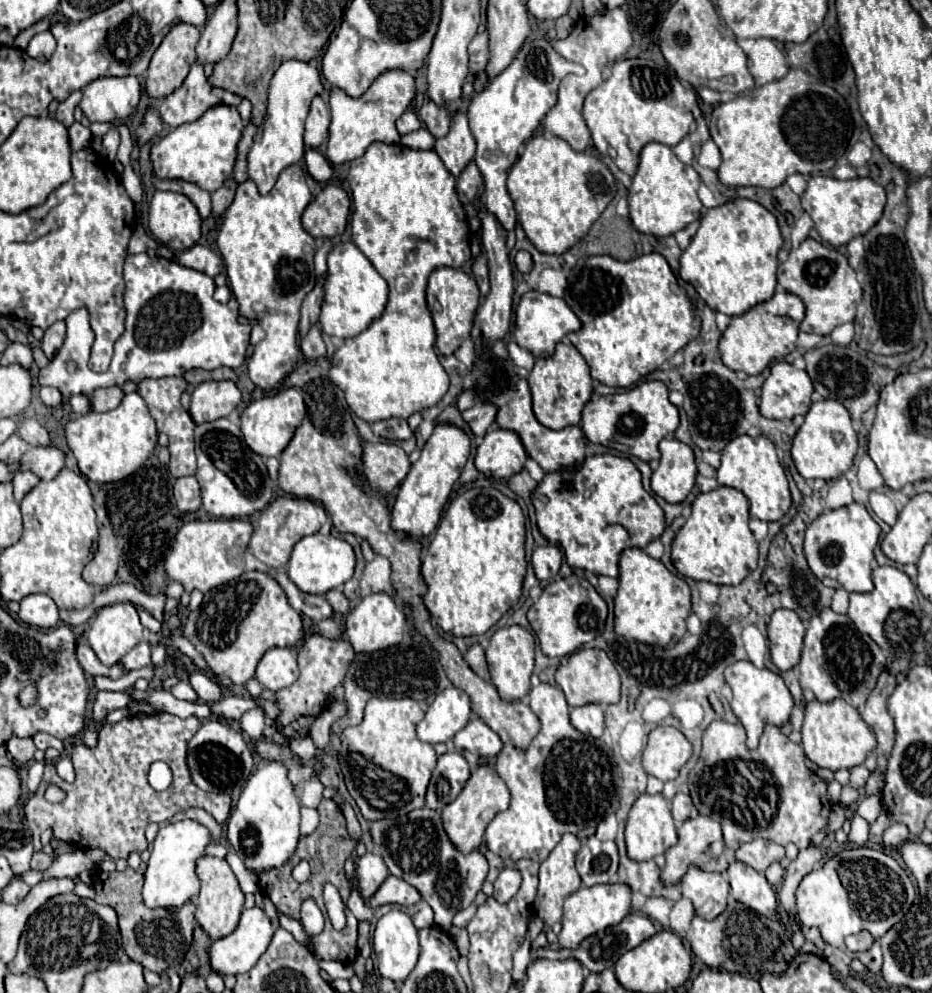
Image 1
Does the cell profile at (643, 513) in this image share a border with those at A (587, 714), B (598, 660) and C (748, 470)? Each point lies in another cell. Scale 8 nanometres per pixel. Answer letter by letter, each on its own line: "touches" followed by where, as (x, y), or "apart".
A: apart
B: apart
C: apart

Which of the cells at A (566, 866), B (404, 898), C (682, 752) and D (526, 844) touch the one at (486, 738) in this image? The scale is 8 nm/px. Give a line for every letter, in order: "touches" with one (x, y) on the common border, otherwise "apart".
A: apart
B: apart
C: apart
D: touches (498, 752)

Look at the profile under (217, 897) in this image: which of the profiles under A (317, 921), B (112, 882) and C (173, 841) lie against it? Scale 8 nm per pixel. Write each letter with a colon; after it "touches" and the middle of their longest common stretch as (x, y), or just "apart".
A: apart
B: touches (195, 911)
C: touches (198, 874)

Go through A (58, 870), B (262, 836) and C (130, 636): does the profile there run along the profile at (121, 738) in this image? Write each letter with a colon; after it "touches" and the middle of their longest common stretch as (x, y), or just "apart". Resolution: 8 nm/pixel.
A: touches (92, 848)
B: touches (228, 816)
C: apart

